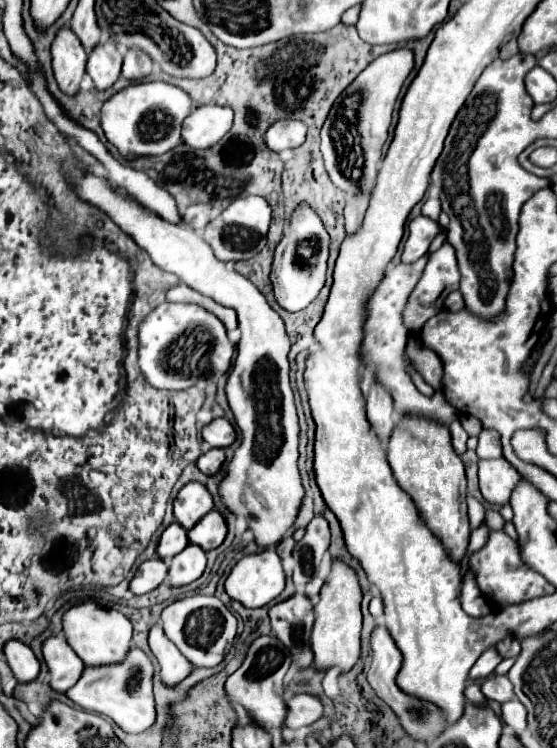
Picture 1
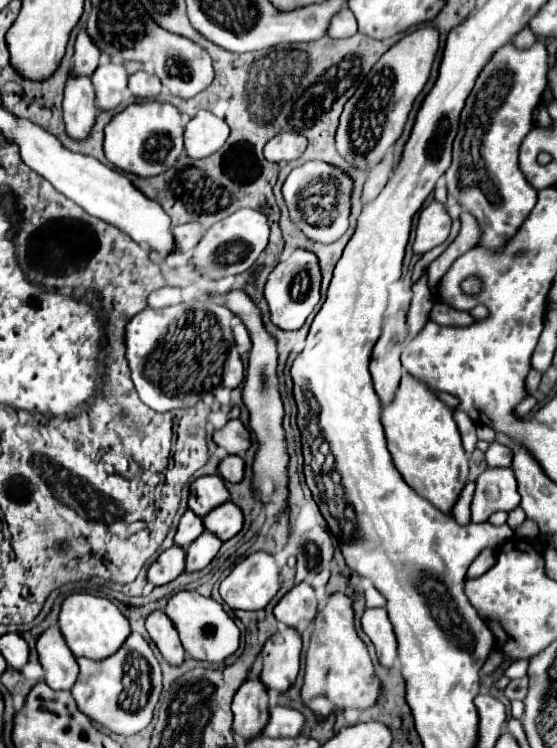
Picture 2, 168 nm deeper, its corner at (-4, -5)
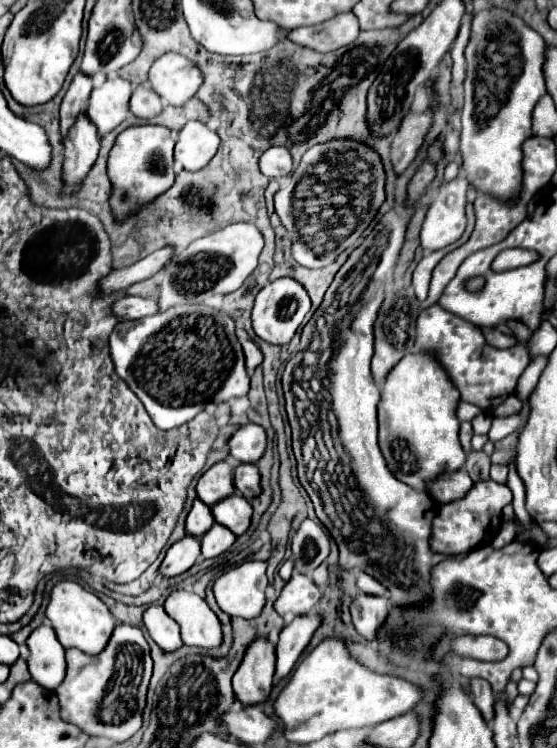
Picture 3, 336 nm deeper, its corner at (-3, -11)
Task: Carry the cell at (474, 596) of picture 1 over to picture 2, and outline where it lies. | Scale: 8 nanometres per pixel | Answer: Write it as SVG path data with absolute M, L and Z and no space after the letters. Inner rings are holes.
M484 549L470 565L466 578L477 578L486 573L496 562L496 553L492 549Z

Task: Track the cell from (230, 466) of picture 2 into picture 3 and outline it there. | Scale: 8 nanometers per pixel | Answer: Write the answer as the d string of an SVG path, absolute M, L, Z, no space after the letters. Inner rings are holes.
M239 464L235 468L235 488L247 498L255 498L261 494L261 476L255 464Z

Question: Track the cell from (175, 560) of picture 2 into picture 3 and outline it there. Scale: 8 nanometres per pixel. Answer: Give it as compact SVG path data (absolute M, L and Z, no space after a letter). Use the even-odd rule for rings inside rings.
M185 534L185 538L177 540L165 554L165 560L159 568L163 576L177 576L187 572L201 556L201 542L199 538Z

